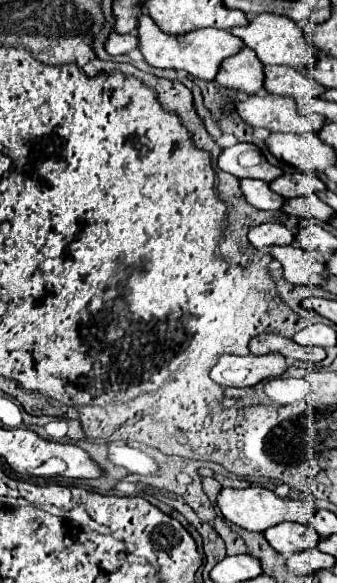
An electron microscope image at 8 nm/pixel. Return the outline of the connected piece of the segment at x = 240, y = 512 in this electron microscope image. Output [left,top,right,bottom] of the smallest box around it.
[215,487,315,531]

